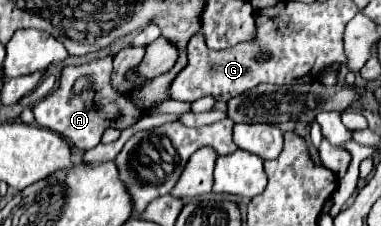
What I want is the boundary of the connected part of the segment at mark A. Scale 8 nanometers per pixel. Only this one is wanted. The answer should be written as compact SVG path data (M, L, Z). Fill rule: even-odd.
M103 57L103 59L93 59L89 65L81 65L81 67L65 67L63 75L59 79L59 89L53 91L51 95L47 95L43 101L39 101L33 107L35 113L35 121L45 127L51 129L55 133L59 133L61 137L65 137L69 143L73 143L75 147L87 151L91 147L95 147L103 135L103 131L107 127L117 127L117 129L125 129L129 125L133 125L137 119L141 119L143 115L147 115L141 107L137 107L131 99L129 93L119 93L109 85L109 77L111 77L111 61L113 57ZM79 77L91 77L93 85L83 91L81 95L73 97L71 87L75 83L75 79Z

